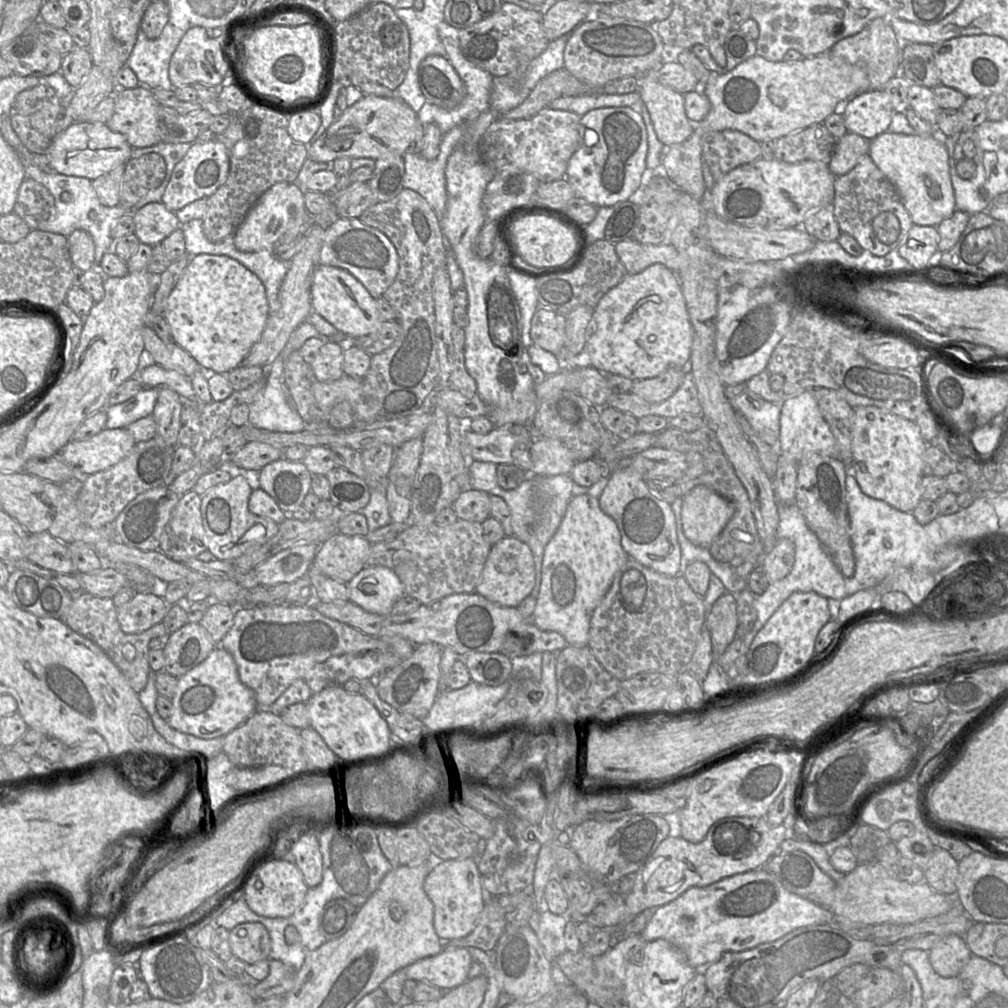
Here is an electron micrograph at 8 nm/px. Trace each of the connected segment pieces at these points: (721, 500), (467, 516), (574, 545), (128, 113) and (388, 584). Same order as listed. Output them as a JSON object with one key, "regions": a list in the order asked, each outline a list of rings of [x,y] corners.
{"regions":[[[[697,485],[683,496],[681,518],[684,535],[693,544],[709,548],[734,513],[735,506],[731,501],[705,485]]],[[[470,489],[461,492],[452,505],[459,519],[483,523],[490,515],[490,494]]],[[[581,494],[573,497],[568,503],[565,514],[562,518],[561,524],[559,525],[557,531],[548,542],[544,550],[544,557],[541,569],[541,583],[540,590],[537,597],[536,606],[531,617],[531,621],[542,631],[555,631],[561,634],[567,641],[567,645],[582,647],[588,646],[589,640],[589,629],[590,629],[590,619],[595,608],[600,604],[603,597],[607,593],[610,585],[612,584],[615,573],[620,570],[620,568],[629,559],[628,554],[624,551],[621,546],[621,535],[617,527],[616,522],[610,516],[606,515],[600,508],[599,499],[589,494]]],[[[146,86],[119,88],[113,94],[114,114],[105,124],[125,136],[132,148],[144,148],[161,142],[158,109],[160,104]]],[[[365,566],[346,584],[349,600],[377,615],[392,613],[395,602],[405,595],[399,577],[385,566]]]]}

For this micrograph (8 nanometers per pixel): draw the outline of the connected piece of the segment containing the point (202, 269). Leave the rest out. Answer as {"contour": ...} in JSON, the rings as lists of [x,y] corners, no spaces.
{"contour":[[[225,255],[192,256],[184,273],[170,293],[164,309],[173,341],[190,354],[206,373],[228,374],[240,366],[259,340],[269,316],[265,287],[261,280],[237,260]]]}

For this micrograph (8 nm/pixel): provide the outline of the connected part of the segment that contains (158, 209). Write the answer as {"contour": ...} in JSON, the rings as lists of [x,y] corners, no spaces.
{"contour":[[[152,202],[133,213],[135,234],[140,242],[150,246],[161,244],[180,227],[177,215],[160,202]]]}

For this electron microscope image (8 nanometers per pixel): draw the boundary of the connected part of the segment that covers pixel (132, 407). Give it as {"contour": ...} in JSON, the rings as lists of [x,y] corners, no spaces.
{"contour":[[[143,388],[129,400],[106,406],[106,429],[126,428],[137,420],[153,414],[158,398],[157,388]]]}

